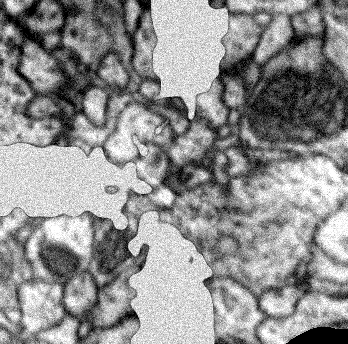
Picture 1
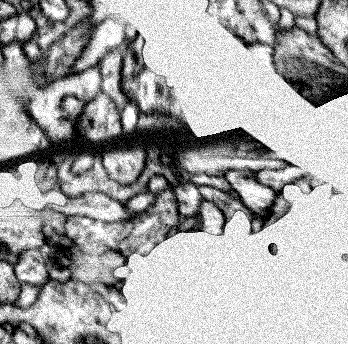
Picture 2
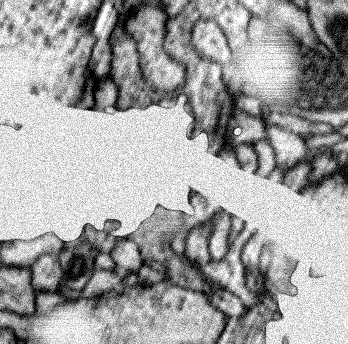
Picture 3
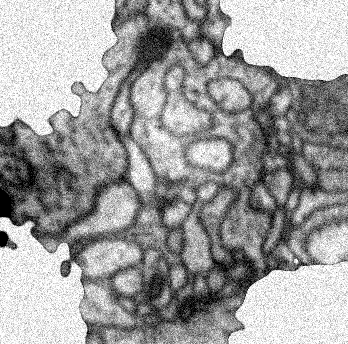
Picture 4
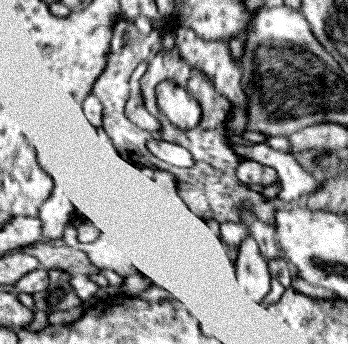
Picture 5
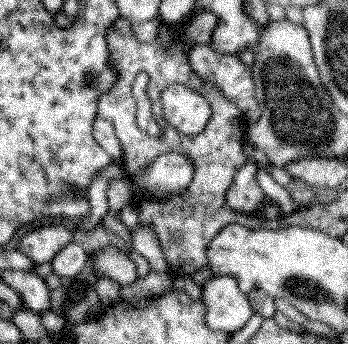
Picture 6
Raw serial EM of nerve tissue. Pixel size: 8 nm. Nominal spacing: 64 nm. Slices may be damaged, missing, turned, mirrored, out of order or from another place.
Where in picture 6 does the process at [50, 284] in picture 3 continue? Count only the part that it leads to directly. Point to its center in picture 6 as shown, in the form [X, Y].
[69, 263]

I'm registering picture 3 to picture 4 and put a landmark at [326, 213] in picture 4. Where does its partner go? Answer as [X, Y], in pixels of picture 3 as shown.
[306, 170]

